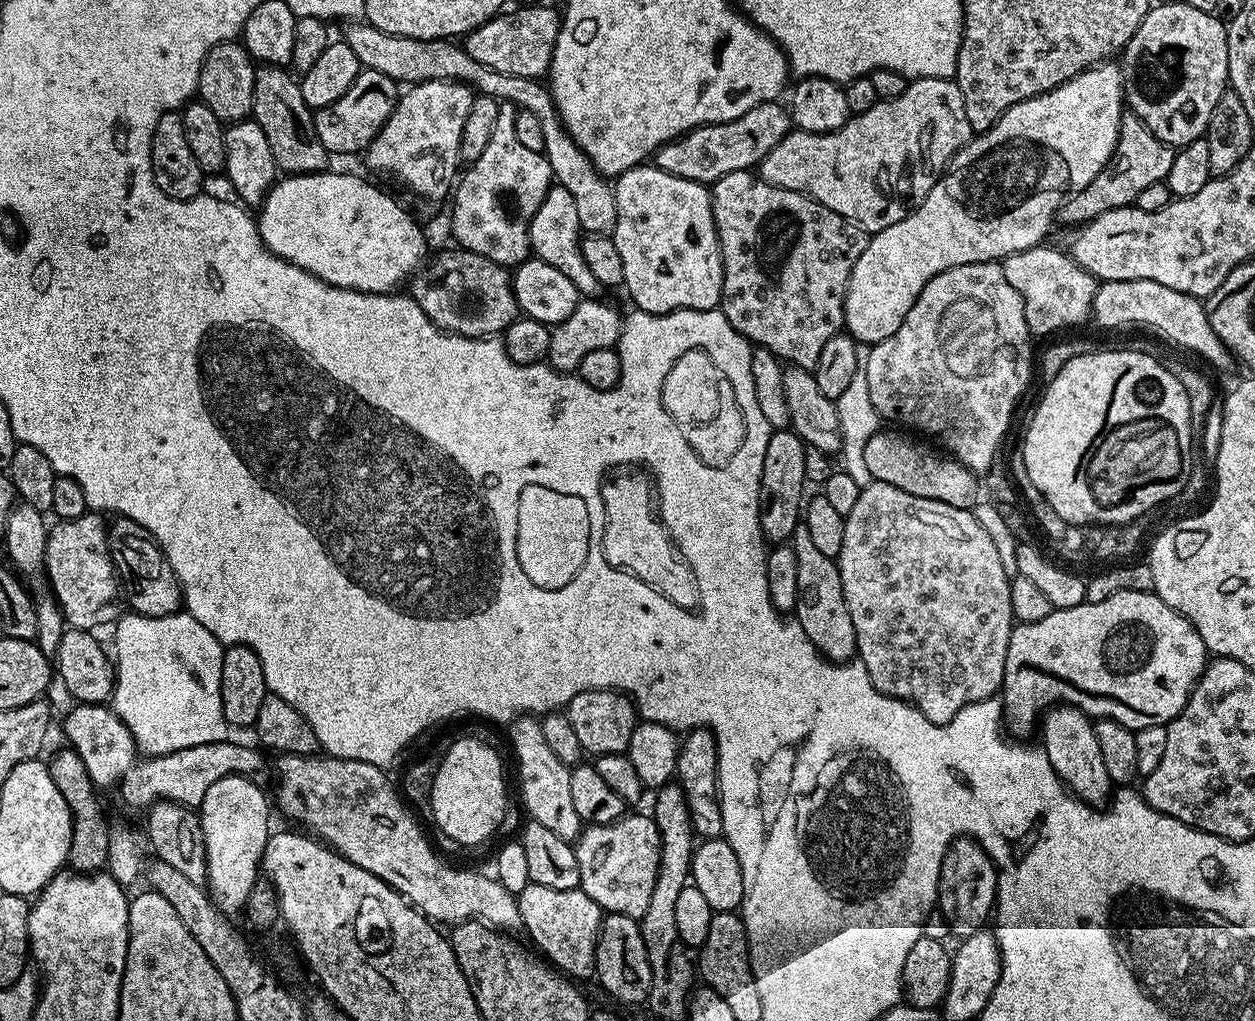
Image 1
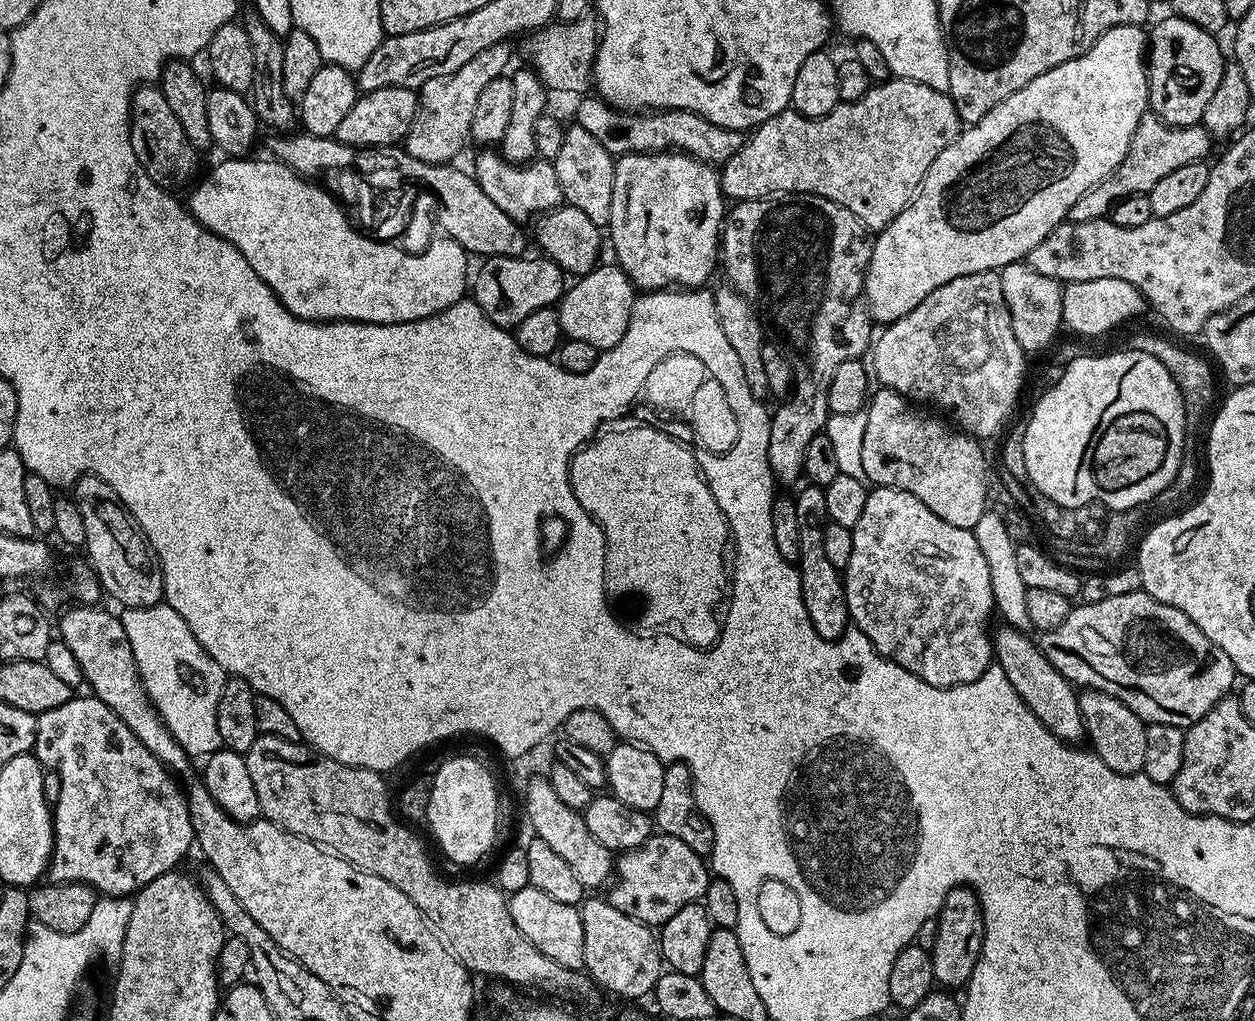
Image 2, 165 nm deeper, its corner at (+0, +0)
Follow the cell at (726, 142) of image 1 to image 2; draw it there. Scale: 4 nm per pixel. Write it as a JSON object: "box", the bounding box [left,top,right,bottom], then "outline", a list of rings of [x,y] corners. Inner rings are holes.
{"box":[575,94,746,166],"outline":[[[588,94],[576,108],[575,123],[594,134],[613,157],[629,156],[632,152],[684,152],[703,164],[722,166],[744,145],[746,136],[735,128],[723,128],[690,110],[617,110],[599,95]]]}

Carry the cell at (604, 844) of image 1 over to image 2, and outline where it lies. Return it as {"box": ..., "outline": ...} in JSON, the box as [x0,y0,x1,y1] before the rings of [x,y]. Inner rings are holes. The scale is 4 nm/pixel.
{"box":[606,834,709,926],"outline":[[[653,834],[640,848],[615,857],[614,883],[607,889],[606,898],[614,910],[622,910],[622,914],[643,924],[659,926],[670,922],[682,906],[703,901],[709,879],[705,857],[694,854],[679,838]]]}

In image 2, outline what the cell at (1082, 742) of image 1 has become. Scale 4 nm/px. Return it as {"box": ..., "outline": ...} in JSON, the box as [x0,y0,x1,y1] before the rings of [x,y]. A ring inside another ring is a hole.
{"box":[992,626,1085,745],"outline":[[[1000,626],[1000,629],[995,629],[992,638],[992,651],[995,663],[1006,673],[1006,678],[1010,678],[1010,686],[1018,690],[1022,702],[1026,702],[1026,706],[1035,714],[1038,722],[1050,730],[1050,734],[1071,745],[1085,739],[1077,689],[1040,653],[1037,641],[1029,633]]]}

